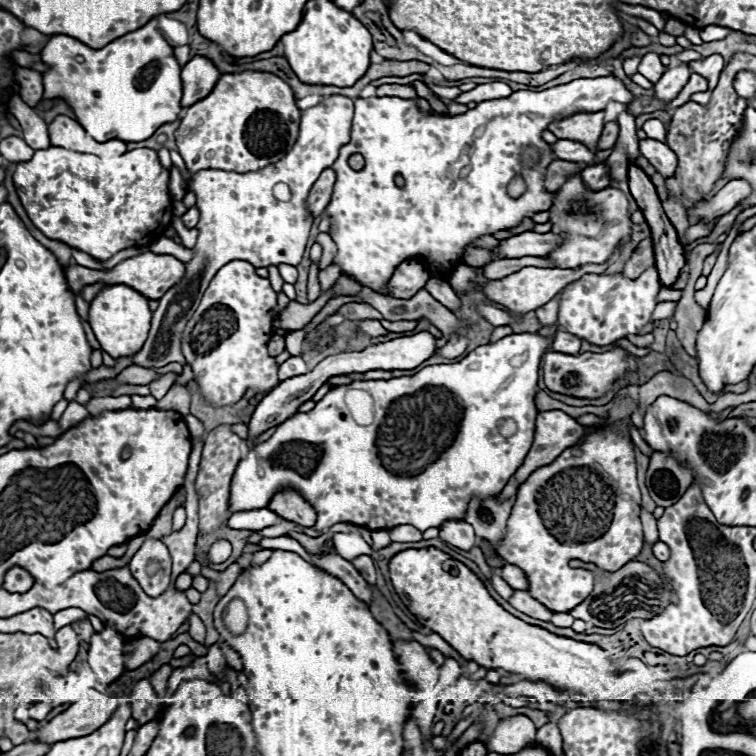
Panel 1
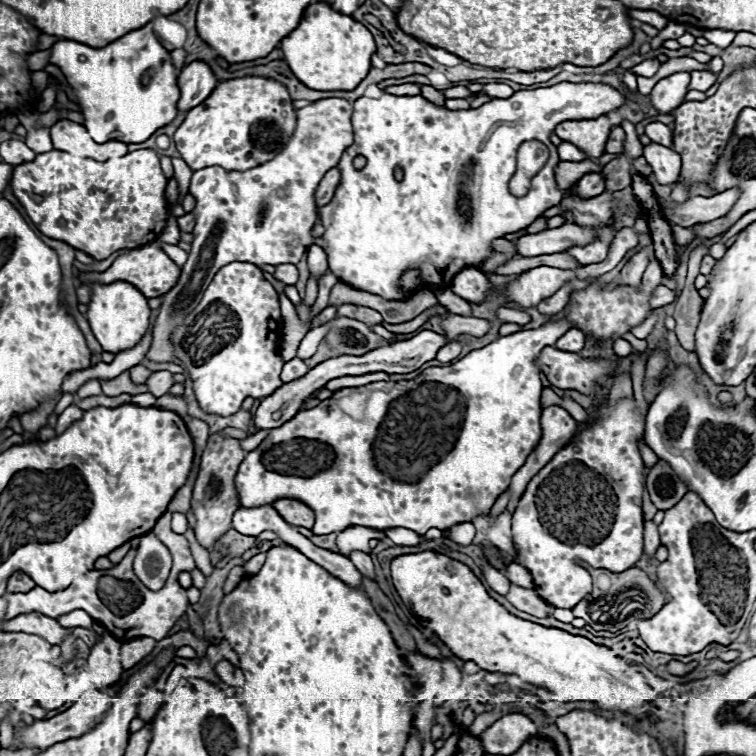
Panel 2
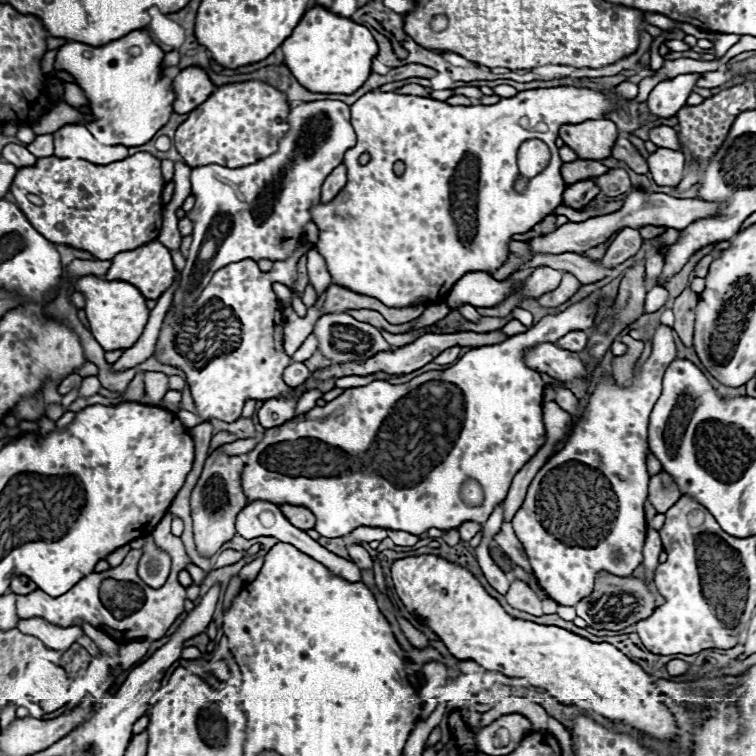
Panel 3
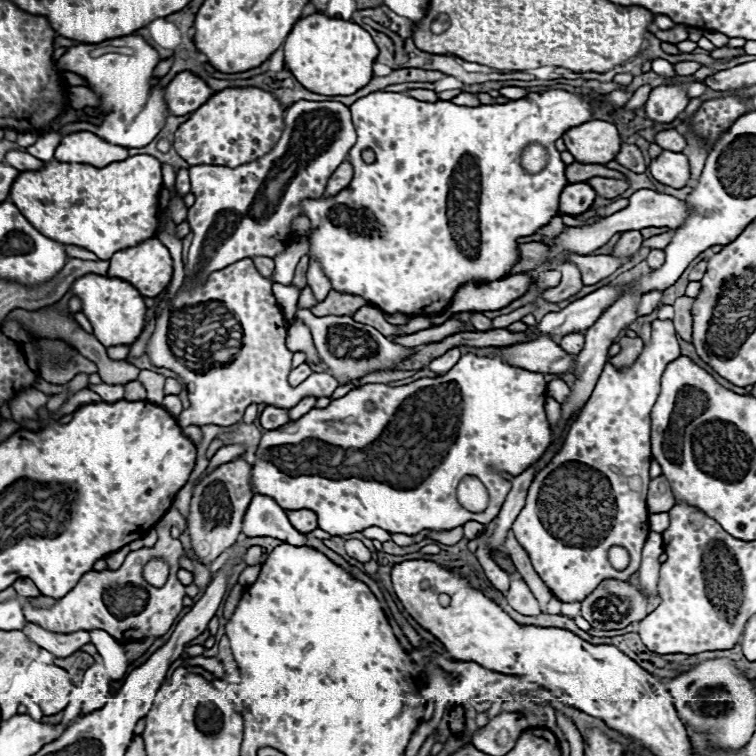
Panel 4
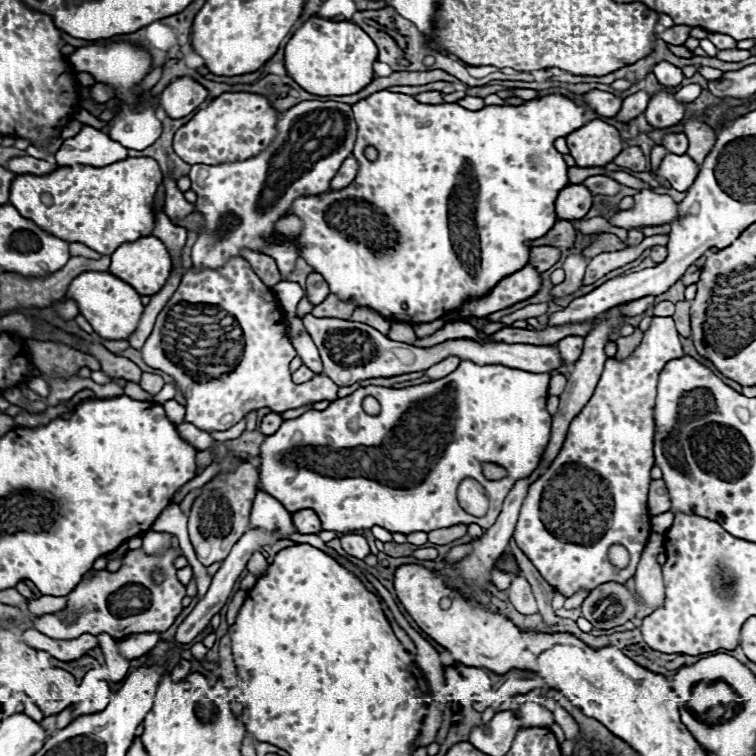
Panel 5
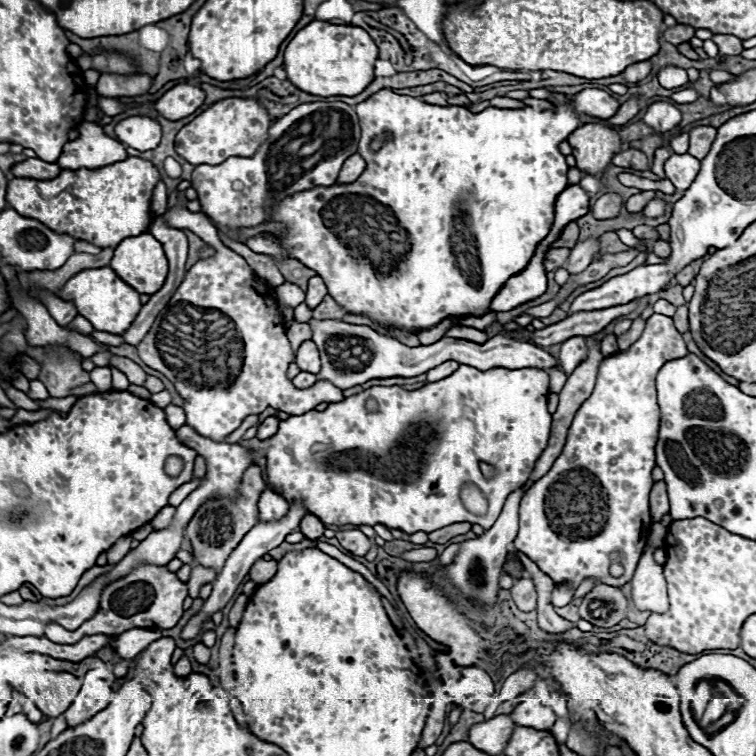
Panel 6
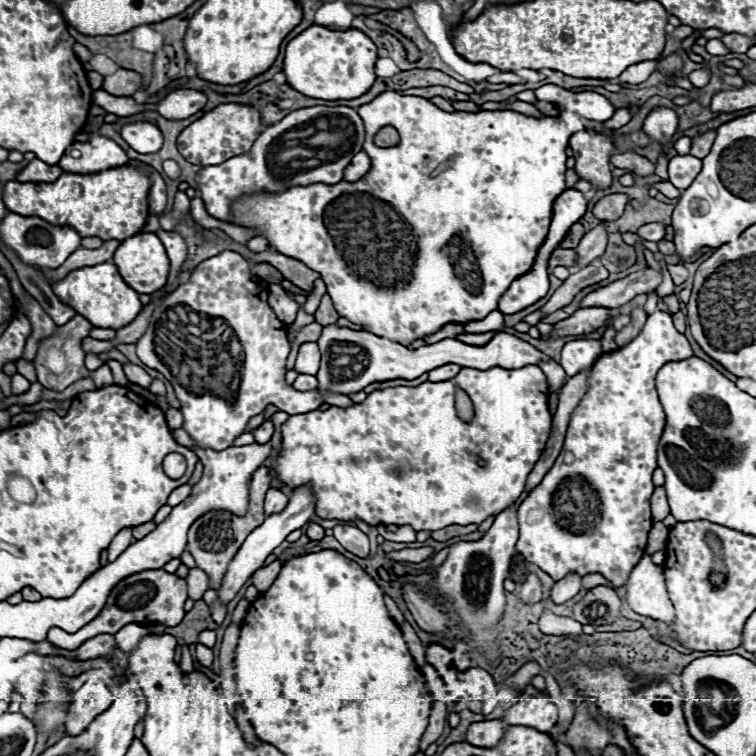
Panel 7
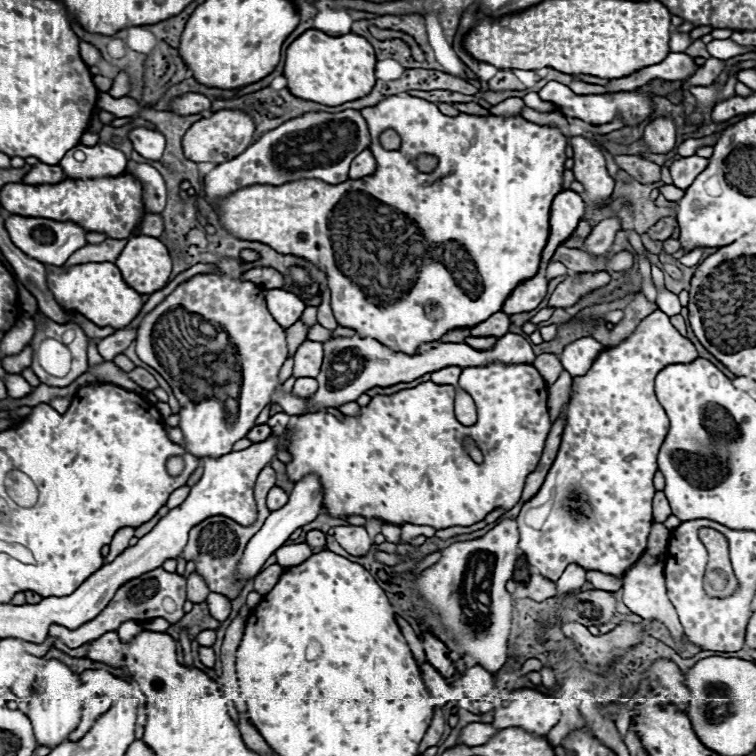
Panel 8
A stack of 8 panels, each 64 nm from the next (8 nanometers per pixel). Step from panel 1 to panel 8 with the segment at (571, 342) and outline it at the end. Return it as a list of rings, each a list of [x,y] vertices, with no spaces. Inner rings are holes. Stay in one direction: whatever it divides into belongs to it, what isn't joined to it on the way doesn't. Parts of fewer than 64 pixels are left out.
[[[586,336],[580,340],[574,340],[572,344],[568,344],[564,348],[564,352],[560,354],[560,362],[562,366],[572,374],[572,376],[582,376],[590,370],[594,358],[604,350],[604,346],[600,342],[596,342],[594,338]]]

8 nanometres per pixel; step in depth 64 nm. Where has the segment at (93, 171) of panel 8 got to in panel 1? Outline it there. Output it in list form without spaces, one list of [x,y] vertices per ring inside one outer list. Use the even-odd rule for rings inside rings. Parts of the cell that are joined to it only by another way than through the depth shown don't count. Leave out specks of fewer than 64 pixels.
[[[56,116],[48,124],[48,130],[50,130],[50,142],[66,150],[94,154],[94,156],[118,156],[126,152],[126,142],[122,140],[94,142],[94,138],[90,138],[86,130],[82,130],[82,126],[68,116]]]

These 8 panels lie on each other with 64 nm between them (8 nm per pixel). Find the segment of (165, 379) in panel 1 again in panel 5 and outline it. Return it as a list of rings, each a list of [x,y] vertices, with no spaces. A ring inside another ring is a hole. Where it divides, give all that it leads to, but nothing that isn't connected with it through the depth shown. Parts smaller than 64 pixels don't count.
[[[144,372],[144,374],[142,374],[142,380],[140,380],[140,386],[142,386],[146,392],[150,392],[152,396],[156,396],[156,394],[162,390],[164,380],[162,380],[160,376],[156,376],[156,374]]]

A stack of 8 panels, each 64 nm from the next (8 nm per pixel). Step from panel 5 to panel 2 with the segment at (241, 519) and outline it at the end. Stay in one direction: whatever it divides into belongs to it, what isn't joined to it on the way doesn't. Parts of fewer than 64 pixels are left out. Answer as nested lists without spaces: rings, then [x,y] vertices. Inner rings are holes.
[[[212,434],[208,440],[208,446],[202,454],[202,464],[200,464],[200,474],[196,478],[194,484],[194,494],[192,494],[192,512],[196,516],[196,540],[202,548],[212,550],[216,546],[216,542],[232,528],[232,516],[234,510],[240,508],[240,498],[236,492],[236,472],[238,466],[242,464],[246,452],[240,450],[238,440],[234,438],[222,438],[222,434]]]

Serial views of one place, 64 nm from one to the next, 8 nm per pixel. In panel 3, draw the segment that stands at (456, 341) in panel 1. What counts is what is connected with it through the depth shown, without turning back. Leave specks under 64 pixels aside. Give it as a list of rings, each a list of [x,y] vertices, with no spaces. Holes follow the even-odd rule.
[[[452,346],[452,348],[444,350],[440,356],[436,356],[436,358],[434,358],[434,364],[446,368],[446,366],[450,366],[450,364],[454,364],[454,362],[458,360],[458,354],[460,354],[460,348],[458,348],[458,346]]]

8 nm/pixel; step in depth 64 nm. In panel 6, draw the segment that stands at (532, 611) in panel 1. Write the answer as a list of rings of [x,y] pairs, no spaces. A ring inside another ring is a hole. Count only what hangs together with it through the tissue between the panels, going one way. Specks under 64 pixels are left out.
[[[532,578],[516,580],[516,584],[510,592],[512,592],[512,598],[514,598],[514,602],[520,610],[530,612],[530,610],[536,608],[536,588],[534,588]]]

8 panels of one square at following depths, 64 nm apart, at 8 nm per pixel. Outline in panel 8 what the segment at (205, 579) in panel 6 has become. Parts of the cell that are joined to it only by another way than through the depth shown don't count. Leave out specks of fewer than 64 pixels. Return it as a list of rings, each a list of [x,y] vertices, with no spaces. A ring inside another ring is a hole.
[[[196,572],[188,576],[188,600],[194,604],[202,604],[206,602],[206,596],[210,594],[206,582],[202,576],[198,576]]]

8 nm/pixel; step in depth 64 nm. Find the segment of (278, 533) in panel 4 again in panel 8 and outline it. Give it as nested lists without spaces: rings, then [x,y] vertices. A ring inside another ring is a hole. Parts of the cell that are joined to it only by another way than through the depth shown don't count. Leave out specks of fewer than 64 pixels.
[[[274,486],[270,492],[268,492],[268,508],[270,510],[278,510],[278,508],[282,508],[286,502],[288,502],[288,494],[282,490],[282,488],[278,488],[278,486]]]

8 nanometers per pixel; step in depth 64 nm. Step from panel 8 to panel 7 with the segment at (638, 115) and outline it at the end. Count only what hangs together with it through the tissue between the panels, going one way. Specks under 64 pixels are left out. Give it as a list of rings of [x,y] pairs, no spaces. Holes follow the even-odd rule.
[[[546,84],[538,90],[534,90],[534,94],[536,94],[538,100],[552,102],[552,104],[560,106],[562,110],[570,110],[570,112],[578,114],[580,118],[596,120],[596,122],[610,120],[614,110],[616,110],[616,106],[598,92],[578,92],[578,94],[574,94],[574,92],[570,92],[562,86]]]

